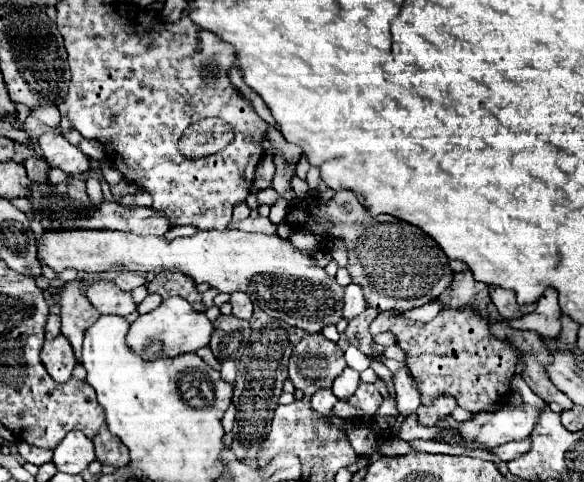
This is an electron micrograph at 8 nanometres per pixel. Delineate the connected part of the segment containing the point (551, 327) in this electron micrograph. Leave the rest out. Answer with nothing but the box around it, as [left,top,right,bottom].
[510,288,560,338]

